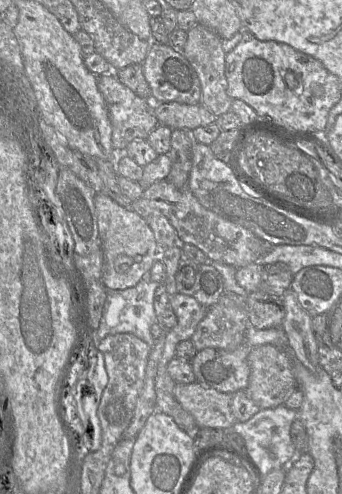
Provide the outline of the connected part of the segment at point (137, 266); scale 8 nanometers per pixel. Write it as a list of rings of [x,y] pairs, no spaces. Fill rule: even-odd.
[[[96,193],[94,207],[103,253],[101,281],[108,290],[124,290],[134,287],[158,259],[158,244],[147,221],[132,210],[120,206],[109,196]]]

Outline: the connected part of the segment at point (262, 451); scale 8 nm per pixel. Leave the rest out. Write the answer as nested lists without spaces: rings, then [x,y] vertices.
[[[283,404],[275,408],[260,409],[246,422],[235,422],[233,424],[233,430],[245,442],[248,455],[254,460],[264,475],[274,469],[287,468],[296,458],[297,454],[290,437],[290,429],[297,417],[297,410],[289,409]]]

